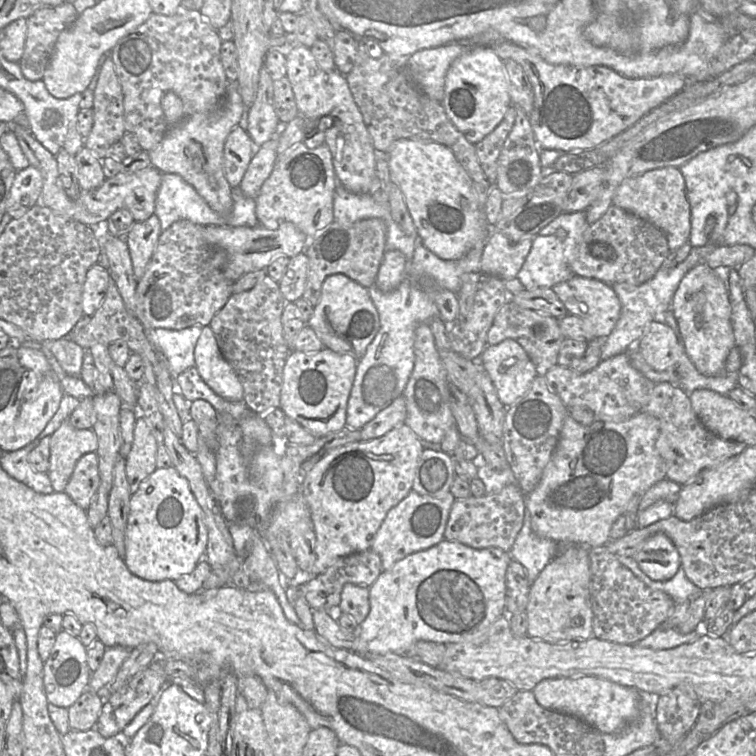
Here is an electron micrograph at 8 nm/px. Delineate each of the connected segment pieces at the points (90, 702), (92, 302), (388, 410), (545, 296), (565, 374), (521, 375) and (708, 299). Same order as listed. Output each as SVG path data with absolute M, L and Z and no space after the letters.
M86 691L68 708L71 730L87 731L95 728L104 705L104 698L95 692Z
M97 263L88 270L81 301L84 315L91 316L99 308L105 296L109 280L109 270L101 264Z
M400 396L360 430L361 439L369 441L381 437L395 427L405 424L405 419L406 403L403 396Z
M552 288L525 289L514 295L513 302L520 307L551 315L557 319L569 313Z
M628 351L602 360L594 369L577 374L570 367L553 366L544 375L549 389L568 408L582 406L591 409L596 418L619 422L641 412L648 402L654 383L632 367Z
M513 339L488 345L477 362L488 373L499 400L506 407L524 396L537 376L528 354Z
M705 262L691 268L679 283L671 303L684 351L704 376L717 376L725 369L726 360L736 346L731 323L728 290L720 276Z

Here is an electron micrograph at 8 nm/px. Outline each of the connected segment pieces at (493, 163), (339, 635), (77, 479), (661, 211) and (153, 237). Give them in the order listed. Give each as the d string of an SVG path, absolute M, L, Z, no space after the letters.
M510 106L499 125L480 142L475 144L479 163L491 184L497 179L498 158L515 120L516 109Z
M313 609L312 618L314 631L329 645L354 651L354 639L357 633L349 633L342 629L338 622L331 618L326 611Z
M96 451L88 452L77 461L65 492L78 506L86 510L99 484L98 455Z
M678 167L657 168L625 179L616 189L612 202L613 205L661 229L667 237L671 251L678 250L689 241L691 210L686 195L685 180Z
M153 214L146 221L135 222L127 235L123 237L129 248L134 276L137 281L145 273L161 232L160 221Z

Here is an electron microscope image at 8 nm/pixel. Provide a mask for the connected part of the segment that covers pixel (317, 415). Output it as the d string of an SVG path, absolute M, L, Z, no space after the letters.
M323 348L316 353L291 350L283 369L279 408L317 438L346 426L347 404L358 359Z

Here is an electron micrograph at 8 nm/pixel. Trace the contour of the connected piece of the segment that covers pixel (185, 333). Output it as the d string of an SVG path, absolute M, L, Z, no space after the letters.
M194 325L184 329L148 329L150 339L165 355L168 368L174 378L186 369L195 366L194 349L202 327L203 325Z

